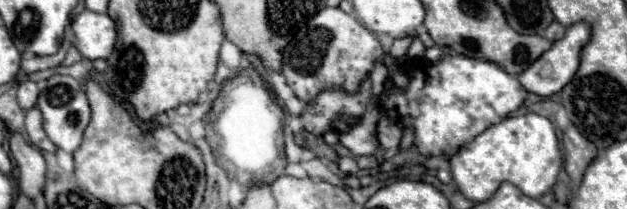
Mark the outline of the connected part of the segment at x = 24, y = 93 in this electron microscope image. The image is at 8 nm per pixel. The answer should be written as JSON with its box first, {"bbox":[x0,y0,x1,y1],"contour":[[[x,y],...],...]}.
{"bbox":[17,80,39,110],"contour":[[[27,80],[27,82],[21,82],[19,84],[19,92],[17,92],[17,102],[23,110],[29,110],[35,106],[37,102],[37,96],[39,96],[39,88],[35,82]]]}

